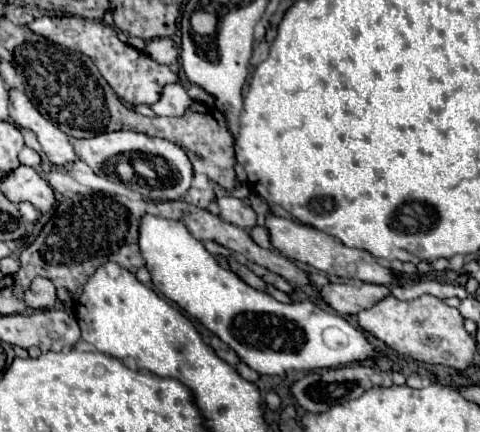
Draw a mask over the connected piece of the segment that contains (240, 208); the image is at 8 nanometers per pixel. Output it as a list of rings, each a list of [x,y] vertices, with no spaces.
[[[223,196],[217,198],[217,208],[219,208],[219,216],[225,222],[231,222],[243,230],[251,230],[257,226],[257,214],[243,200],[237,200],[233,196]]]

